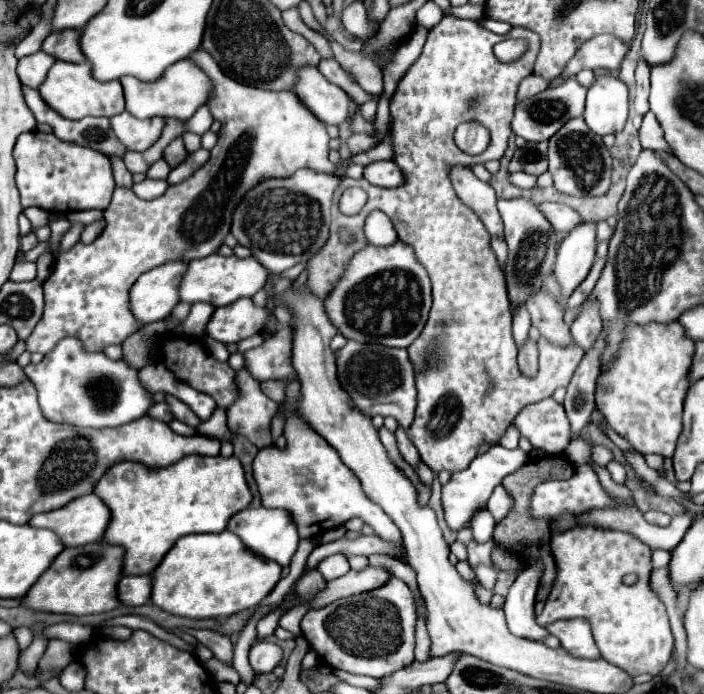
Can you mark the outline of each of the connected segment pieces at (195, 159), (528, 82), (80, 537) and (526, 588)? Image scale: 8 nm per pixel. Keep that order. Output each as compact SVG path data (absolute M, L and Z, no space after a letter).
M204 148L188 154L182 164L178 164L176 168L172 168L172 172L168 176L168 184L178 184L178 182L190 178L206 160L208 160L208 150L204 150Z
M530 74L528 78L522 80L520 88L518 88L518 100L524 100L526 96L536 96L538 92L546 90L550 86L548 80L544 80L542 76L536 76L536 74Z
M86 494L58 510L34 514L28 524L34 528L52 530L58 534L64 548L78 548L96 542L98 536L102 536L108 516L110 512L106 512L106 506L98 500L98 496Z
M530 564L526 570L522 570L514 580L514 584L510 586L510 592L504 602L508 630L514 636L536 642L542 642L548 636L548 630L536 624L536 614L534 614L534 598L540 574L542 574L540 564Z

